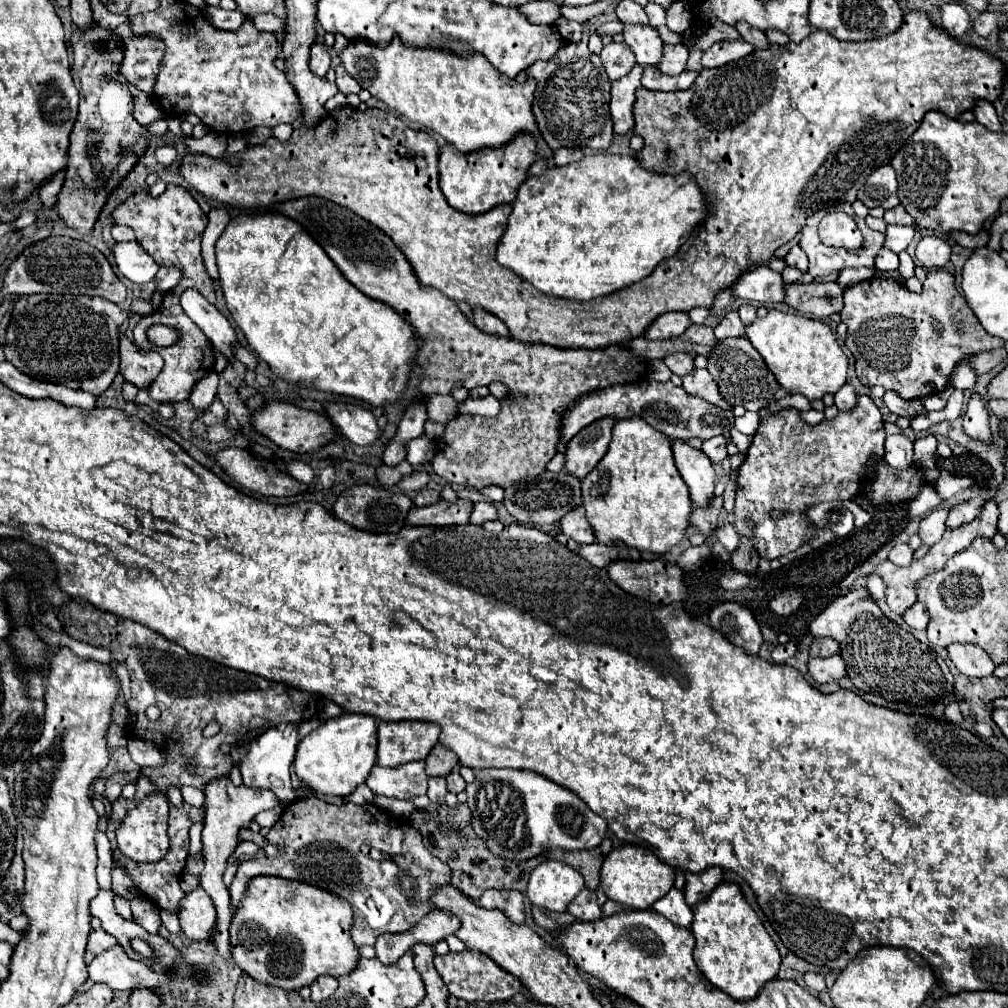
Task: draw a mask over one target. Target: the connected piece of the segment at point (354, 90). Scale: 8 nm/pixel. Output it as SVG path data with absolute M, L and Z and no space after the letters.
M337 66L335 68L335 72L337 72L337 80L335 80L335 84L337 84L337 88L339 88L339 92L341 94L359 94L359 90L361 90L361 86L345 72L345 68L343 66Z

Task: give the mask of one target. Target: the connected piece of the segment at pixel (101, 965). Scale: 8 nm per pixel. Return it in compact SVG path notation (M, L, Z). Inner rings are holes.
M117 944L103 954L99 954L89 964L89 978L79 986L77 992L87 992L95 984L105 984L111 990L133 990L137 986L165 986L177 976L173 974L153 974L143 962L131 960L125 950Z

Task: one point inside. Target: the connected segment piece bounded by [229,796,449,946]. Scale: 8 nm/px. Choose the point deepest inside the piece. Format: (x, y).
(325, 845)

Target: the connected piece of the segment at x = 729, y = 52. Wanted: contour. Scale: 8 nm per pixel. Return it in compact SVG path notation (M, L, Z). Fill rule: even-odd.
M735 40L735 42L715 42L707 52L703 52L701 64L705 68L719 68L723 64L735 62L739 58L749 56L755 50L753 44L745 40Z

